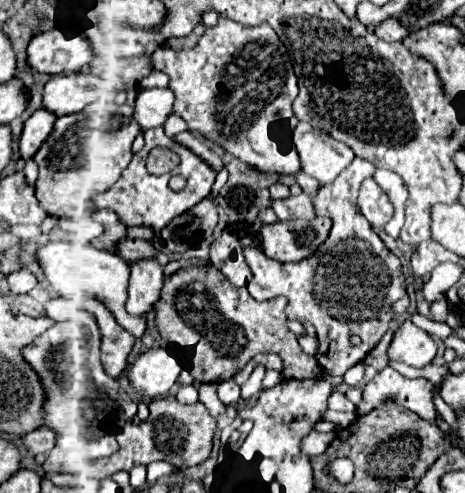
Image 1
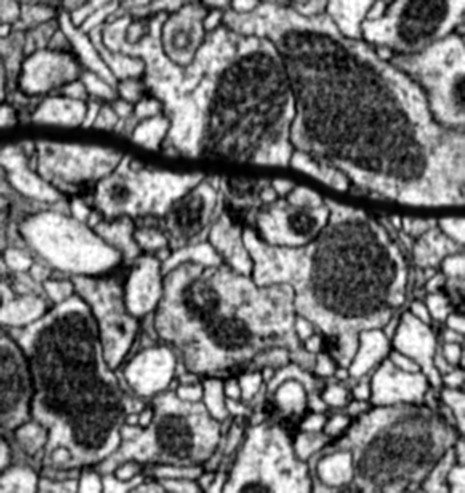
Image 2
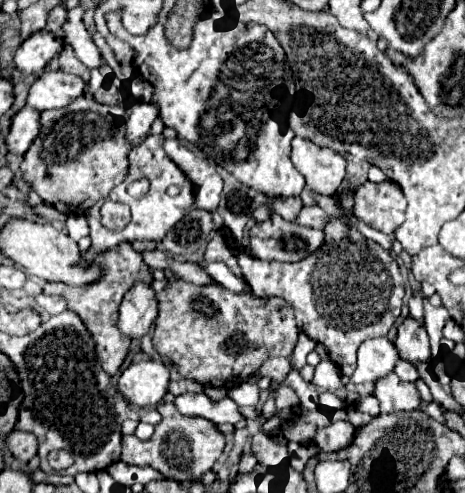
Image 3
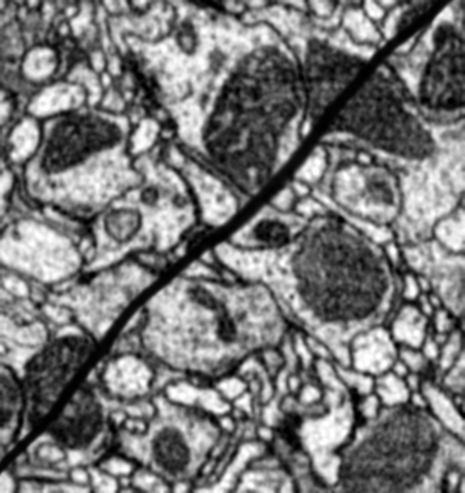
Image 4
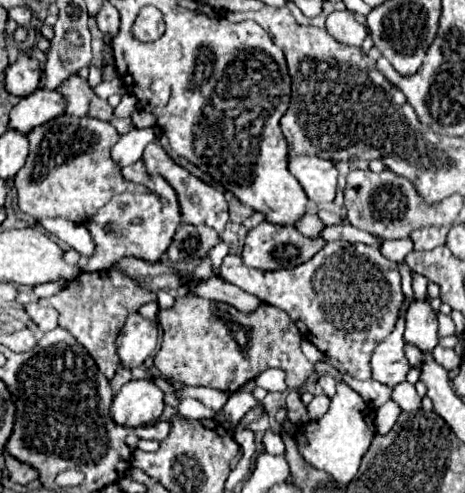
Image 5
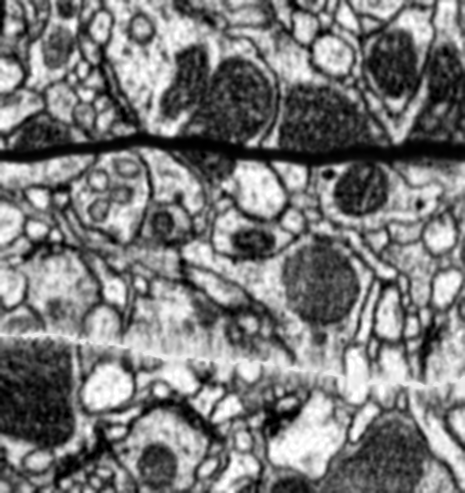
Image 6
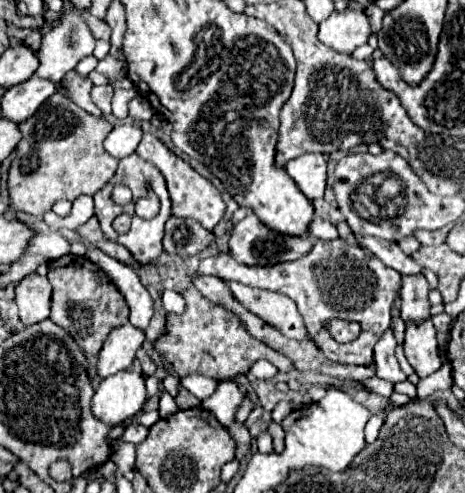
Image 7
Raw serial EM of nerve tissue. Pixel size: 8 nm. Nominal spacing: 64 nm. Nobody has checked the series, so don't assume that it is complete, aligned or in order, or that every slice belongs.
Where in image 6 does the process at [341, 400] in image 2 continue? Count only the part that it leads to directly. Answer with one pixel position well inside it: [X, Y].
[288, 405]

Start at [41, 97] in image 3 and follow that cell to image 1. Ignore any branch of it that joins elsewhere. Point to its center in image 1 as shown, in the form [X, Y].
[66, 94]

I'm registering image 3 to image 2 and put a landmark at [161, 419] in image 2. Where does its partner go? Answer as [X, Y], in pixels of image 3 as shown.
[160, 428]

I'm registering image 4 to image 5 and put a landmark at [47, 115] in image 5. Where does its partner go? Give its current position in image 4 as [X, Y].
[57, 107]

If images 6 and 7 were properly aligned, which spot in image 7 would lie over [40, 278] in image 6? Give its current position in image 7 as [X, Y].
[66, 290]

